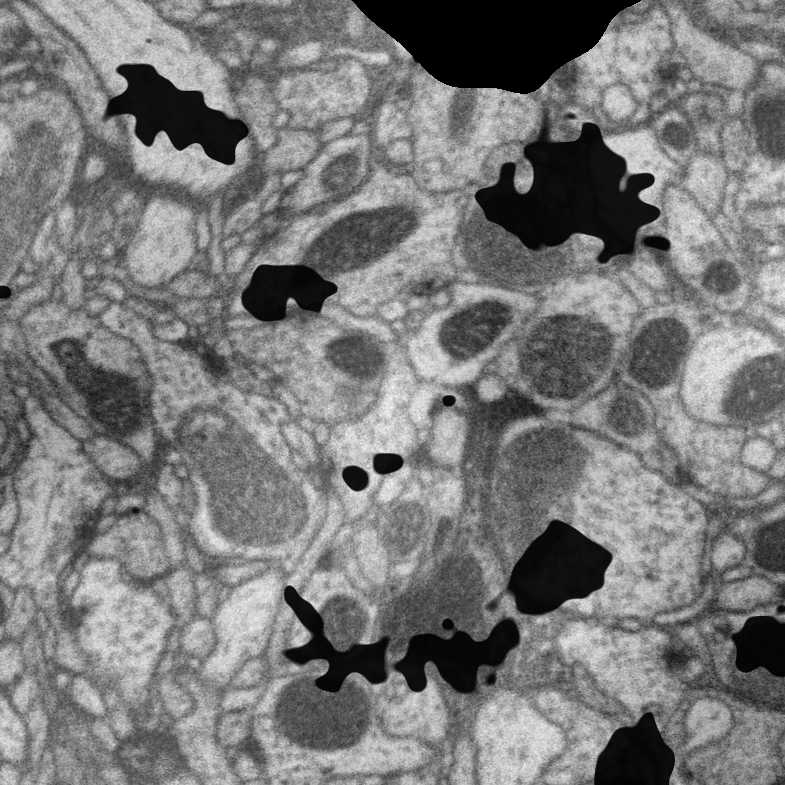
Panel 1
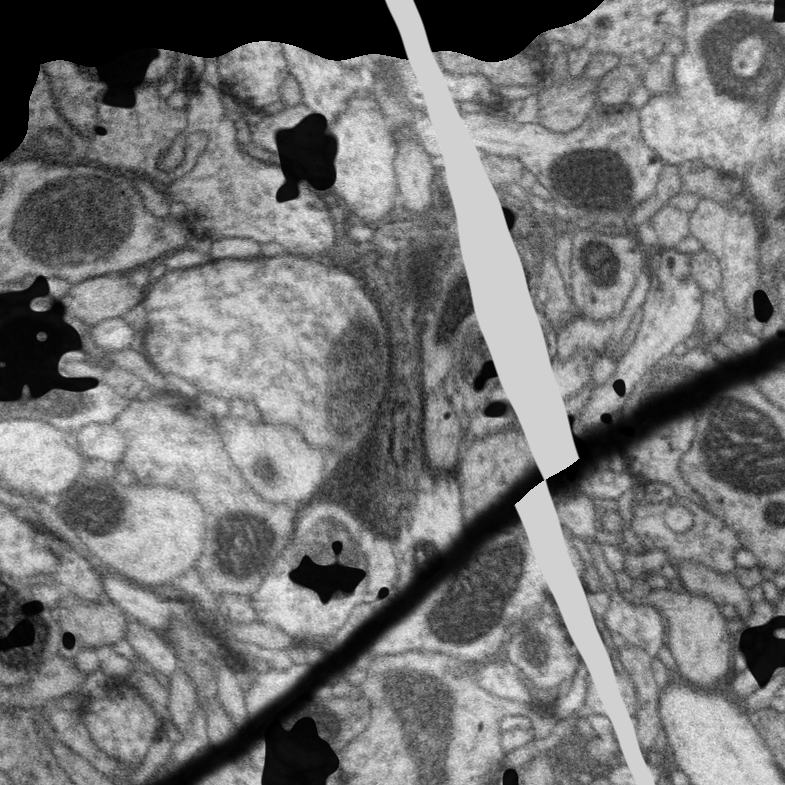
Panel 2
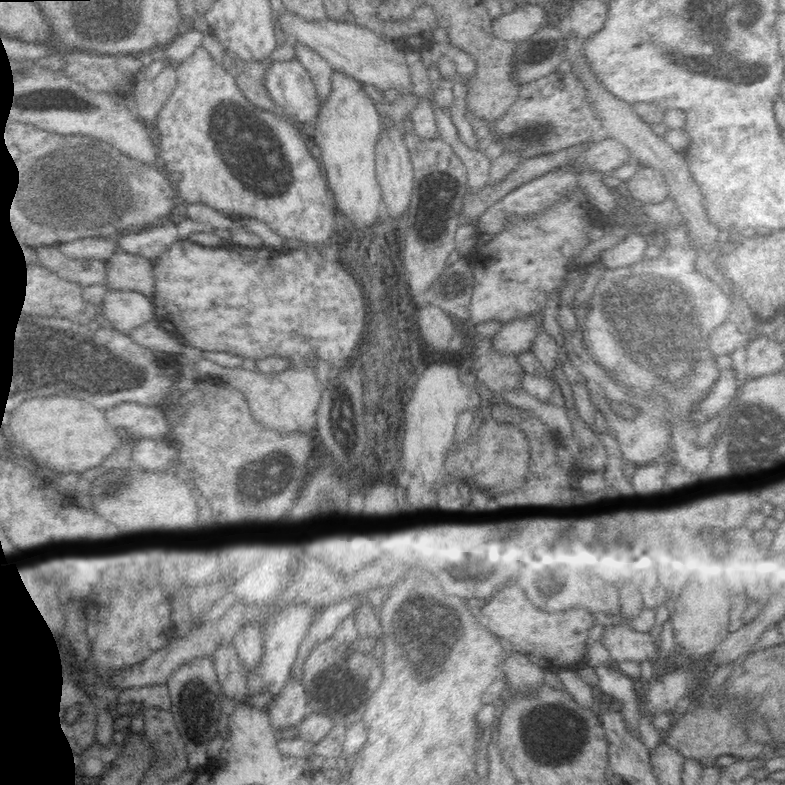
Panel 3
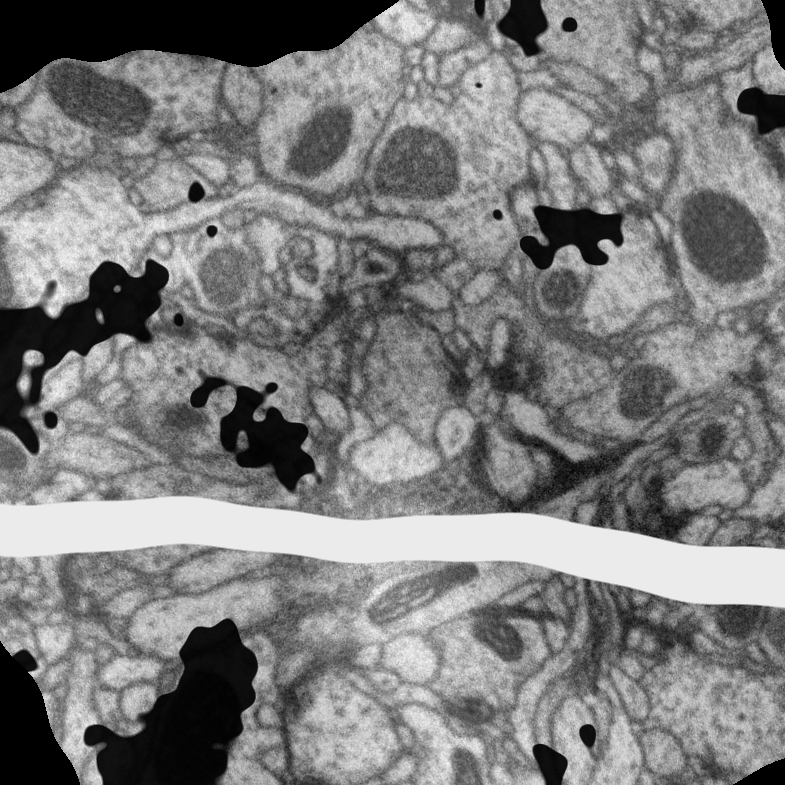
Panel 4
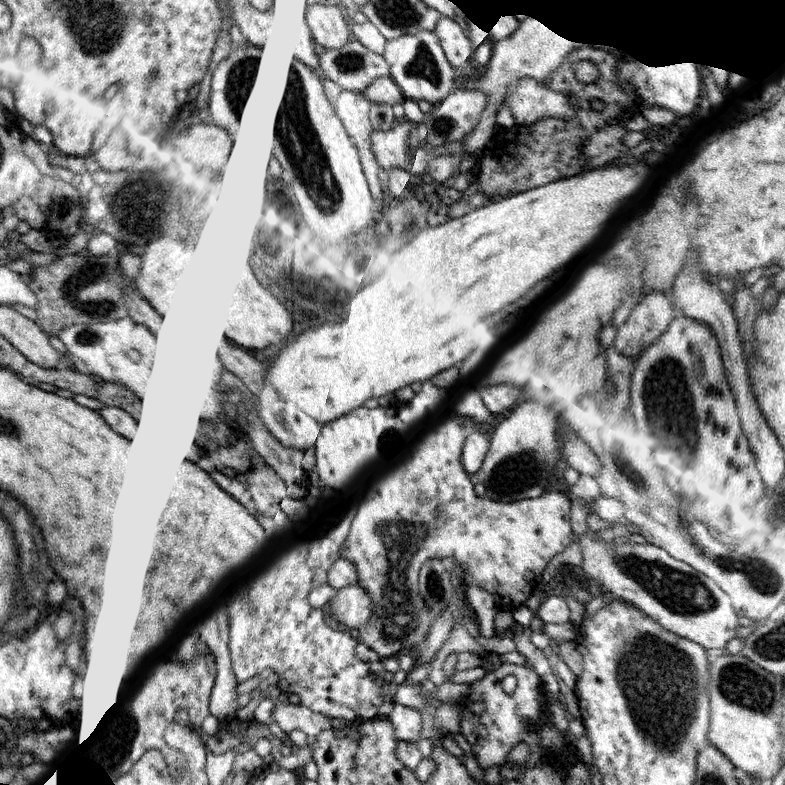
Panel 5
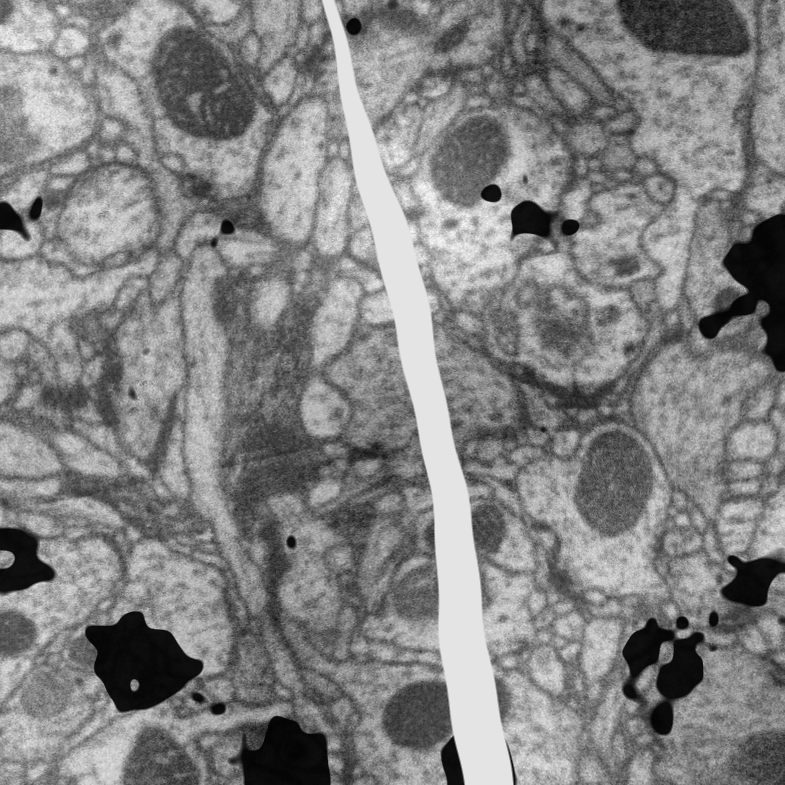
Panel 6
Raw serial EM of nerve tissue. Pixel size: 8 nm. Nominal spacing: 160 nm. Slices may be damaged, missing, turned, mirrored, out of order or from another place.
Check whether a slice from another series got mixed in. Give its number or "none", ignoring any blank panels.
5

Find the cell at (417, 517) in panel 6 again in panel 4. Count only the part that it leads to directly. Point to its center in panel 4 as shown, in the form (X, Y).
(564, 269)

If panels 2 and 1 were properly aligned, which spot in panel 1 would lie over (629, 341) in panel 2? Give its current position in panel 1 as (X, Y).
(306, 571)

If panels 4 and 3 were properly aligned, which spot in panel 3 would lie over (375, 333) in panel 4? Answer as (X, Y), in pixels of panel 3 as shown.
(542, 436)

